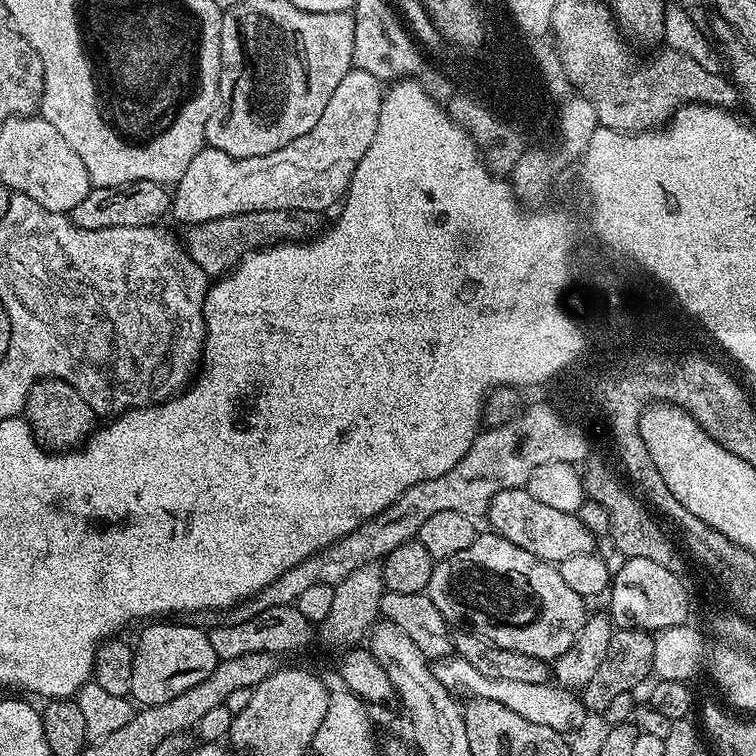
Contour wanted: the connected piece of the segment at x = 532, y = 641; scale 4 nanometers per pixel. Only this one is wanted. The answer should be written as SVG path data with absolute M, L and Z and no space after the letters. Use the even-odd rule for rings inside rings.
M477 535L476 541L466 550L458 550L458 554L439 561L432 569L426 595L432 599L434 606L438 606L449 625L463 626L467 631L475 632L480 638L506 650L555 662L574 646L584 626L585 597L574 594L574 590L566 586L557 565L547 564L542 558L530 554L530 550L522 550L522 546L514 546L514 542L506 538L487 535Z

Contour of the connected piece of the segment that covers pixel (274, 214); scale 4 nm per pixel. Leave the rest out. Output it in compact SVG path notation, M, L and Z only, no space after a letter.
M254 210L248 213L236 213L233 216L219 217L217 220L202 221L200 224L193 224L187 229L188 233L182 236L184 251L209 278L219 278L232 271L245 256L259 252L261 248L271 248L278 244L289 242L307 242L321 231L321 213L310 210Z

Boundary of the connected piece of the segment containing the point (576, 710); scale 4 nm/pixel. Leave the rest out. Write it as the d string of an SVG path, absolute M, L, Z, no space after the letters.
M453 655L451 658L445 658L435 661L432 664L432 673L442 682L442 686L448 688L453 694L460 694L465 688L472 692L473 697L482 700L493 700L502 702L514 710L514 714L522 714L530 722L538 726L550 726L550 730L567 734L582 726L586 719L586 709L583 699L575 691L564 689L555 683L547 682L545 684L535 684L534 682L514 682L505 679L486 678L483 674L478 674L474 667L463 660L462 657Z

